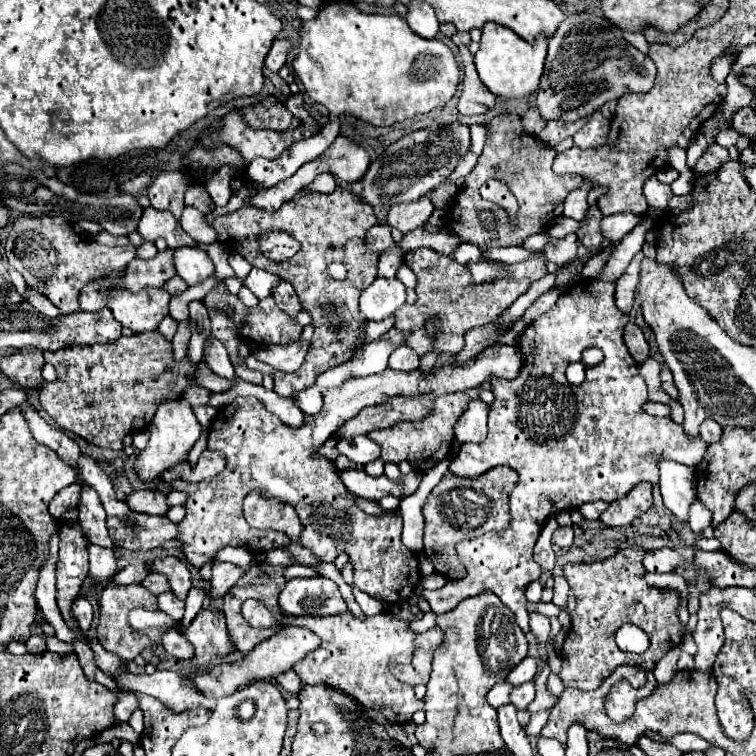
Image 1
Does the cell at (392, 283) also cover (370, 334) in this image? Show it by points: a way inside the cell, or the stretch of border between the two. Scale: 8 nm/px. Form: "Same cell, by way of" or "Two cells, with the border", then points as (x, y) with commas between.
Two cells, with the border (368, 321), (380, 322), (383, 321), (387, 316), (394, 314)

